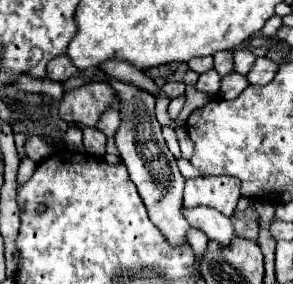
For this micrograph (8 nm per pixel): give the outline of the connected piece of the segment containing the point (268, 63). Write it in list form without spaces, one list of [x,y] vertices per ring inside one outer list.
[[[259,56],[253,64],[253,68],[249,70],[247,74],[247,80],[249,84],[257,84],[257,86],[263,86],[263,84],[269,84],[277,72],[277,64],[265,56]]]

